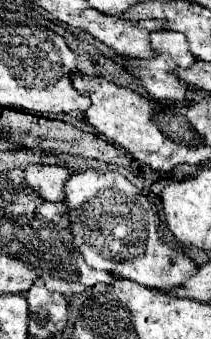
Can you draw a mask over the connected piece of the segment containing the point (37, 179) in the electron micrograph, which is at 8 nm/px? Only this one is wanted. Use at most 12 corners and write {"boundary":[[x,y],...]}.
{"boundary":[[27,166],[25,184],[39,198],[63,200],[71,170],[63,166]]}

